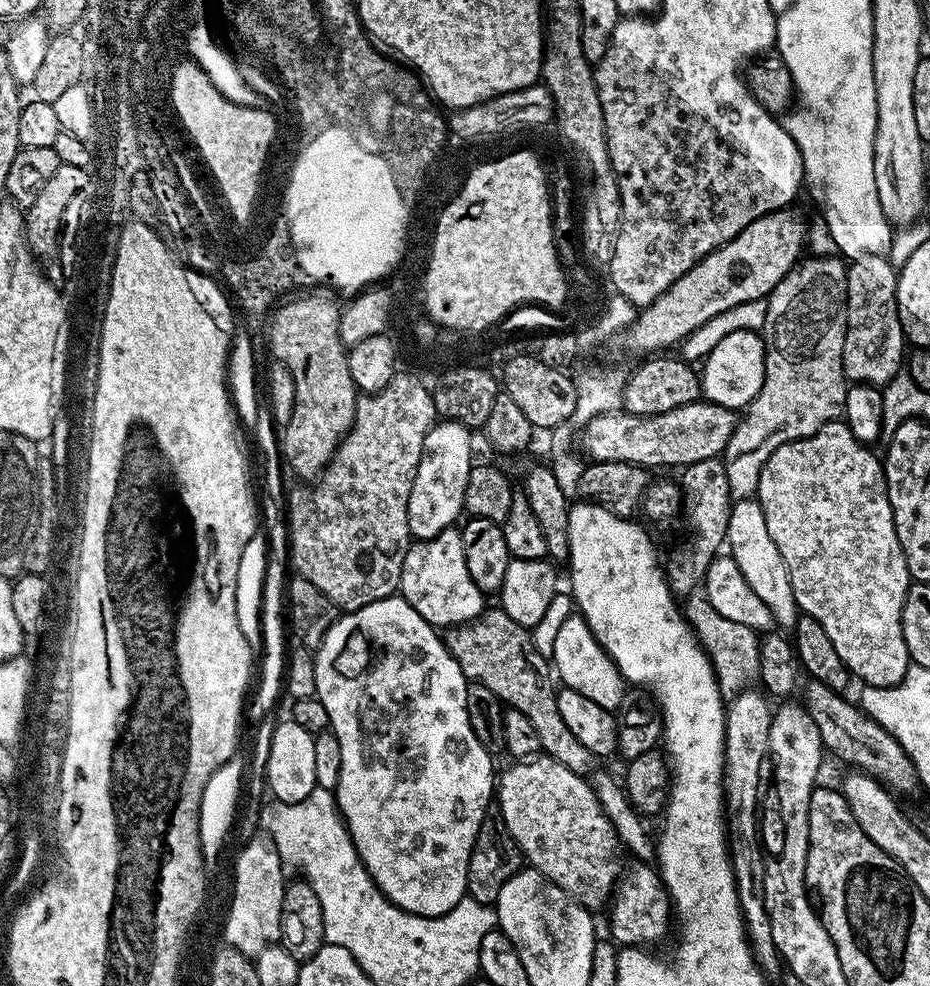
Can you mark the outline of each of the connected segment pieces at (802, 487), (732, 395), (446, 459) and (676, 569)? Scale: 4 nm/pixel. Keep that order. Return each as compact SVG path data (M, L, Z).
M831 420L808 437L778 446L762 466L756 496L766 514L766 530L786 562L796 607L826 630L838 658L853 677L870 687L894 687L903 682L910 663L902 638L902 606L910 577L890 510L884 466L867 443L860 443L840 420Z
M738 330L734 334L726 334L726 338L722 338L722 342L718 342L718 346L714 346L702 361L704 373L701 371L698 379L703 399L733 410L747 409L758 390L762 390L766 374L764 345L764 337L759 331Z
M441 419L432 425L422 446L422 458L414 482L410 486L408 503L408 534L413 541L429 540L442 530L453 527L464 512L466 482L474 463L472 436L465 424Z
M723 459L694 462L685 467L682 474L684 477L679 477L678 483L682 493L682 516L683 519L688 519L689 536L669 554L666 579L672 593L685 598L701 587L702 581L708 575L709 566L718 555L718 550L725 547L734 497L730 490L730 482L726 478Z

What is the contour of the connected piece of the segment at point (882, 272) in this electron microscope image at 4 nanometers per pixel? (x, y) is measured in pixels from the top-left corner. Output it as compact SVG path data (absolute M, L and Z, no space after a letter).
M887 255L863 256L851 261L848 269L848 309L846 310L846 338L844 339L844 353L842 366L844 377L852 384L866 384L883 386L889 384L901 371L906 360L906 341L902 322L898 318L896 305L896 277L897 269L893 268Z

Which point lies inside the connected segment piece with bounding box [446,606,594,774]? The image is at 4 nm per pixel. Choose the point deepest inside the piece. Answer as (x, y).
(494, 651)

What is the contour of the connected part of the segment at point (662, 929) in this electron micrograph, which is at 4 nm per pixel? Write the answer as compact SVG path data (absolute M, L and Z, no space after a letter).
M651 863L630 864L620 877L607 909L610 936L620 946L652 946L648 944L667 938L668 927L674 924L674 909L659 871Z

